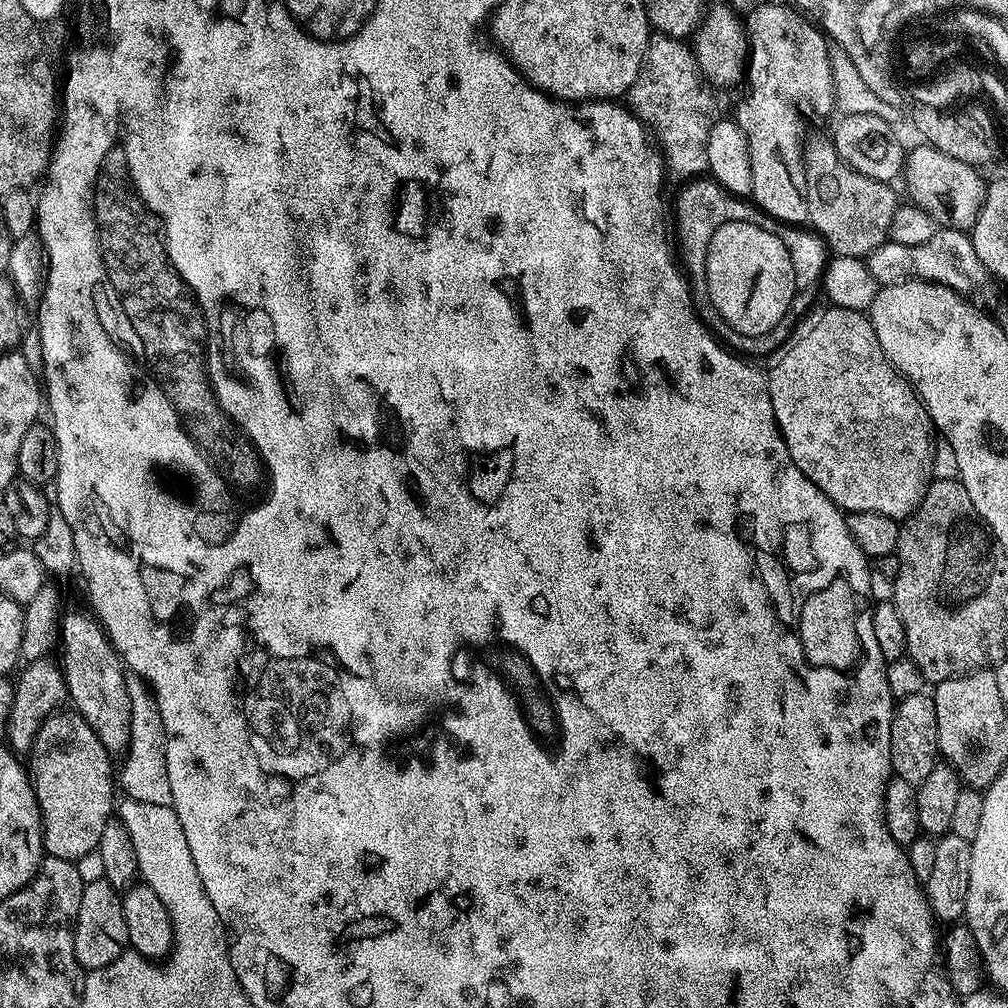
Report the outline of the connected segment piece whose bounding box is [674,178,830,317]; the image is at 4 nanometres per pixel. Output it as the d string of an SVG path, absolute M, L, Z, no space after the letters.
M696 178L693 179L691 182L685 183L688 184L685 186L684 189L680 192L680 197L676 200L676 224L674 220L674 232L676 235L676 232L678 235L680 235L680 244L678 240L678 260L679 263L682 265L686 260L688 260L688 263L683 265L683 271L686 273L686 279L688 283L690 284L694 280L696 280L696 288L700 288L700 268L706 268L706 254L704 253L704 240L707 240L710 242L710 238L714 234L714 230L718 230L718 226L722 226L722 223L720 220L725 220L725 222L750 222L754 226L762 226L766 230L770 230L770 234L778 234L778 239L782 242L782 246L786 246L786 250L790 250L790 258L794 262L794 274L796 275L796 293L794 294L794 298L792 299L792 310L791 315L793 317L795 316L804 316L808 312L808 303L811 302L812 299L815 298L816 292L818 296L818 289L821 287L822 281L824 279L824 270L828 267L828 262L830 259L830 249L827 244L825 244L824 239L820 235L818 235L815 231L809 230L807 227L804 226L797 226L794 224L784 224L781 222L781 220L775 220L773 216L768 216L764 212L761 212L759 208L756 207L755 203L749 202L747 199L741 198L739 196L733 196L731 192L727 192L726 189L724 189L721 184L716 183L715 180L711 178Z

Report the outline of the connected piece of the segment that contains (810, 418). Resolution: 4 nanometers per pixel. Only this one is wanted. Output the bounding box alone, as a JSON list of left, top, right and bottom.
[767,306,933,522]

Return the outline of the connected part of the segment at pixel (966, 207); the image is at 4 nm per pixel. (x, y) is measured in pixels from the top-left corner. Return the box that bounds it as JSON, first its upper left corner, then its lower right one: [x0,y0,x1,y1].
[902,142,985,232]

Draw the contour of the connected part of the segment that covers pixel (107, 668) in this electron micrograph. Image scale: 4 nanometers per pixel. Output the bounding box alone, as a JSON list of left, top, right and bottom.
[58,611,130,750]

